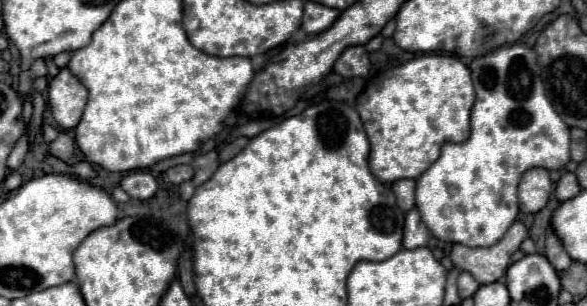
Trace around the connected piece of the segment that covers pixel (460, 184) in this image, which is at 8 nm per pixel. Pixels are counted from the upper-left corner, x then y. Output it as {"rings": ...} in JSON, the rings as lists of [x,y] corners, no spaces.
{"rings":[[[520,42],[498,46],[494,52],[472,60],[470,70],[476,88],[476,102],[470,116],[470,136],[458,144],[446,142],[440,158],[416,180],[416,208],[436,238],[468,244],[470,248],[496,244],[520,212],[516,196],[520,176],[536,166],[562,170],[570,160],[570,130],[548,102],[536,64],[534,50]]]}

